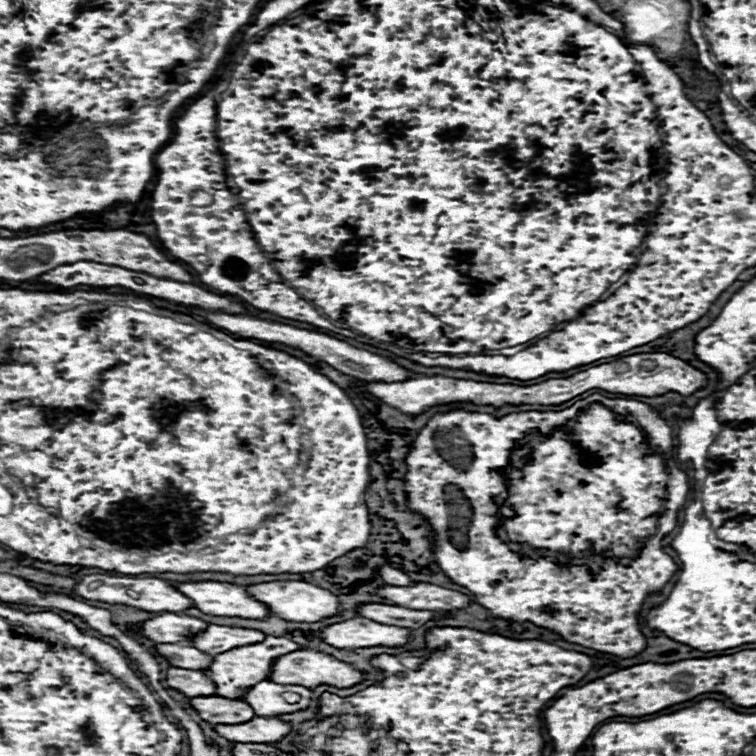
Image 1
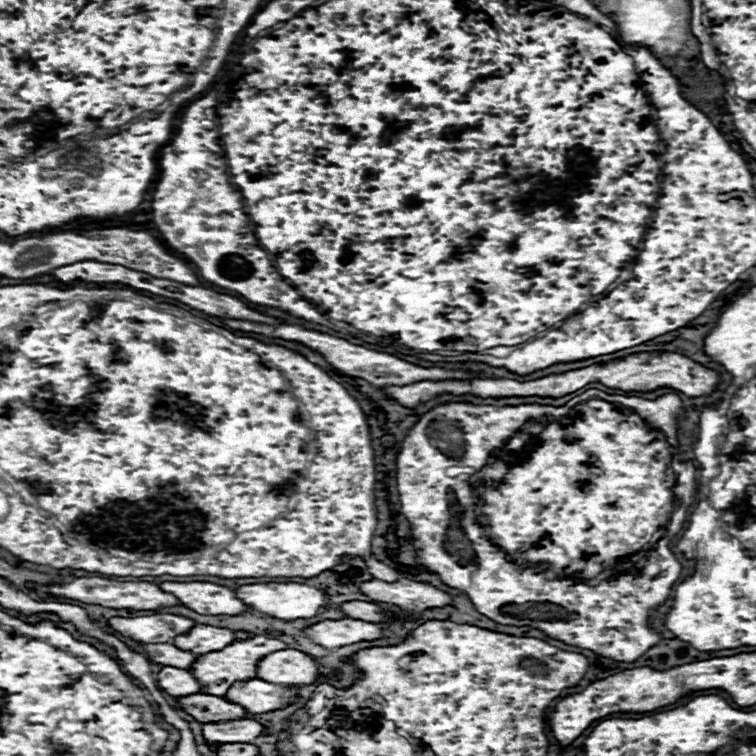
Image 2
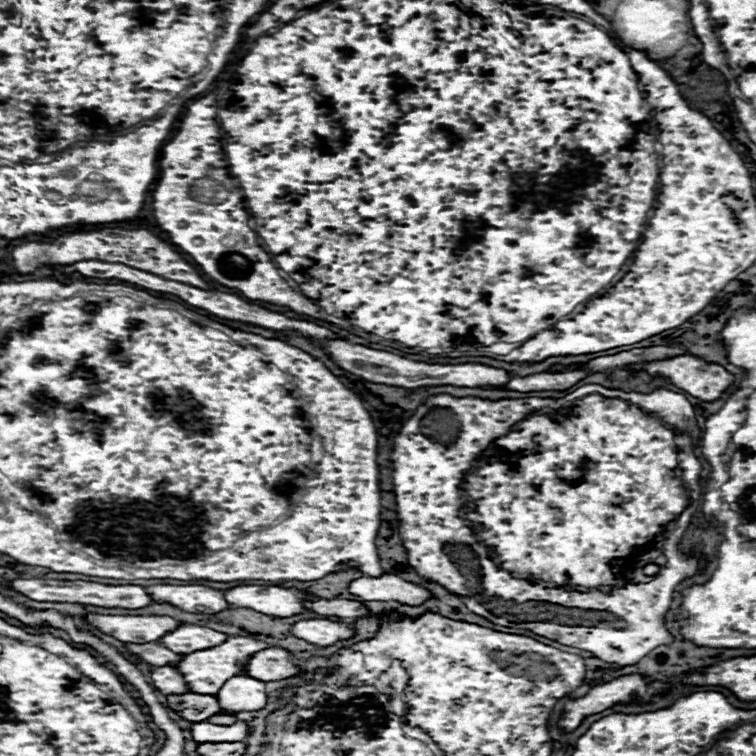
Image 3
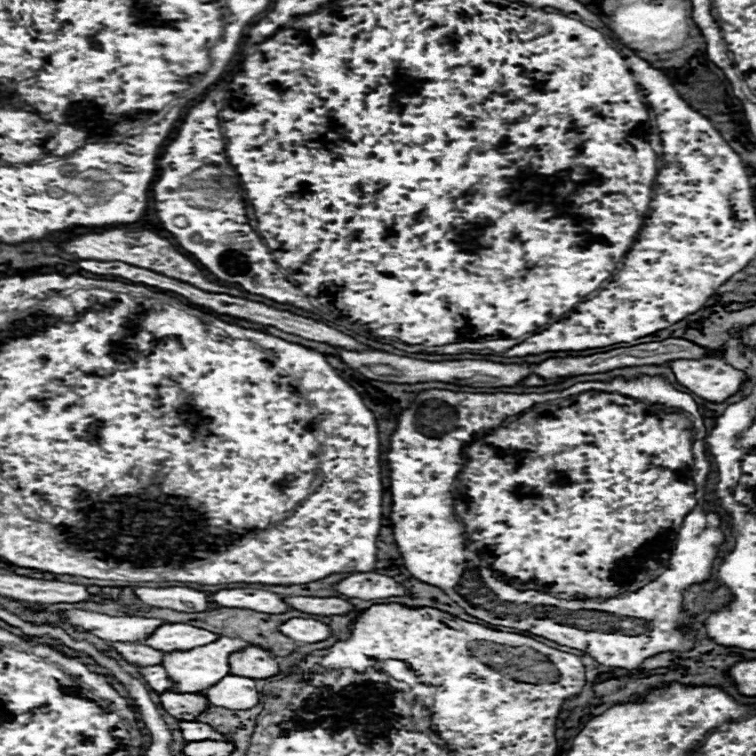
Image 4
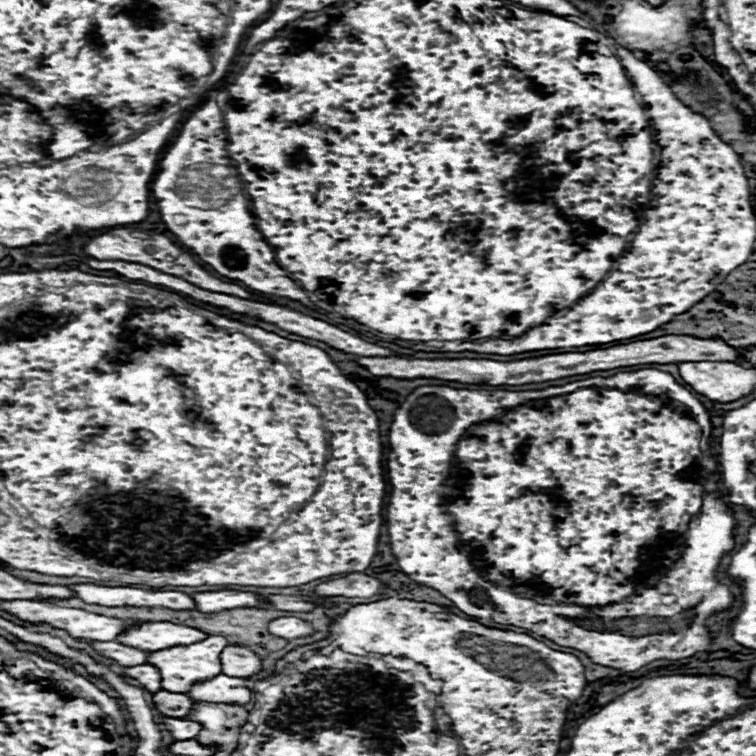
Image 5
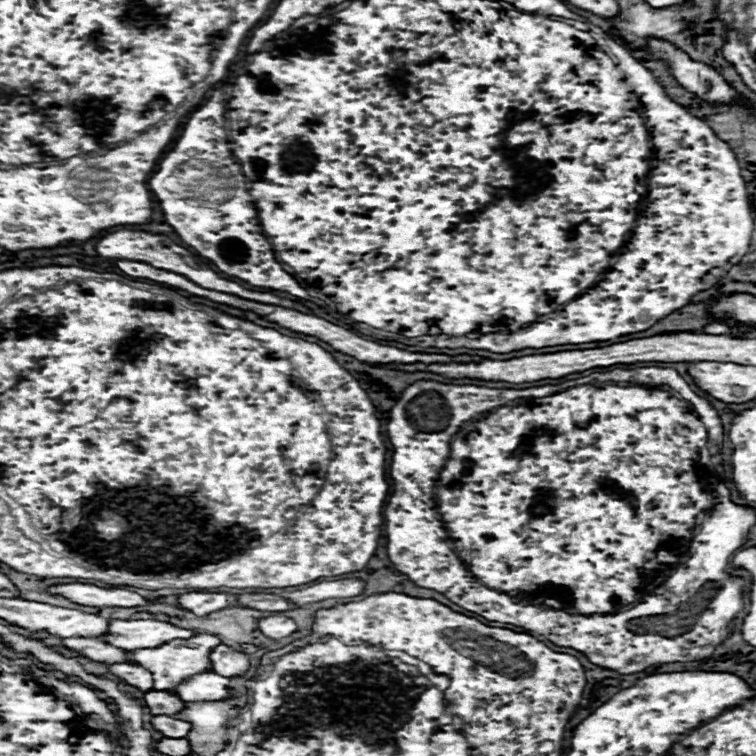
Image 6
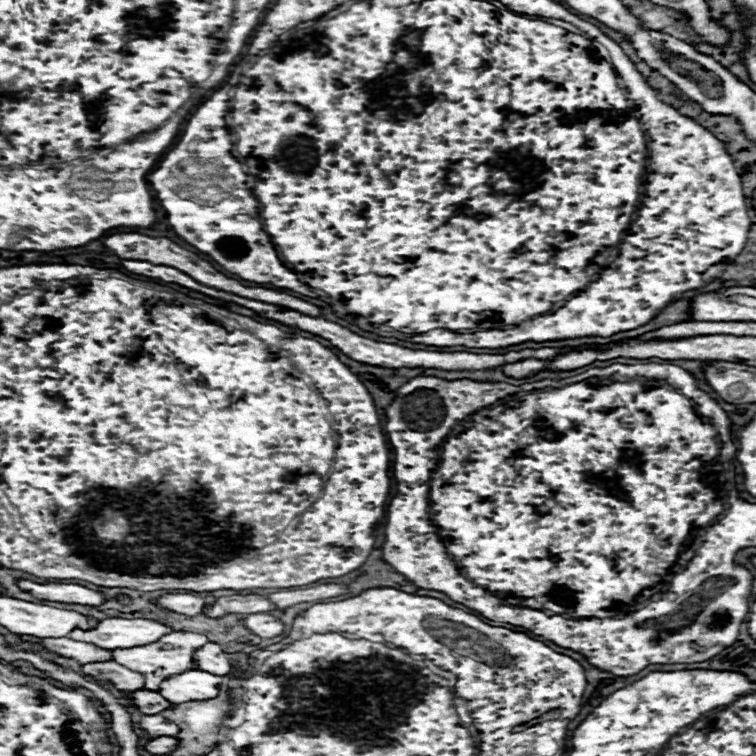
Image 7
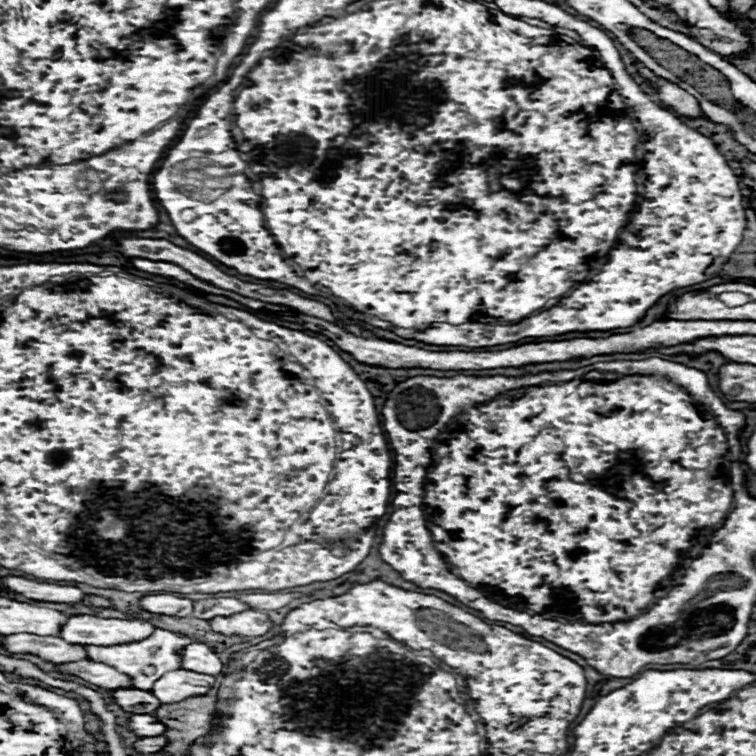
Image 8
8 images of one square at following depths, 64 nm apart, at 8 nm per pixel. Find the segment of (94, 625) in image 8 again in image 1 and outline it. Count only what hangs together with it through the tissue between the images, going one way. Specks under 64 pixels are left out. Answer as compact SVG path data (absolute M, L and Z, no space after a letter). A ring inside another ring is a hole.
M210 624L206 632L198 634L194 638L194 646L206 654L218 654L226 652L230 648L238 648L242 644L258 644L266 638L260 630L248 630L248 628L232 628L232 626L218 626Z

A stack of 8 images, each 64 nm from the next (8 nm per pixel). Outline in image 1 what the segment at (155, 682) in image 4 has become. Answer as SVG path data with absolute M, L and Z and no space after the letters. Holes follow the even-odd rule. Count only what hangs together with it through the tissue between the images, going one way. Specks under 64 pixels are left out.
M170 668L166 672L166 684L174 690L184 692L190 696L212 696L216 694L216 684L206 678L200 670L184 670L184 668Z

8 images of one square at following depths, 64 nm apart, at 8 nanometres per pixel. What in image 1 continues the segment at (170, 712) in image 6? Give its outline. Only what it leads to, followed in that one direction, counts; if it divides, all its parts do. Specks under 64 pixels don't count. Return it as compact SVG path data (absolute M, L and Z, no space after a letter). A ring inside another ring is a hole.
M198 696L190 700L192 708L210 724L238 724L252 720L256 714L250 704L222 696Z

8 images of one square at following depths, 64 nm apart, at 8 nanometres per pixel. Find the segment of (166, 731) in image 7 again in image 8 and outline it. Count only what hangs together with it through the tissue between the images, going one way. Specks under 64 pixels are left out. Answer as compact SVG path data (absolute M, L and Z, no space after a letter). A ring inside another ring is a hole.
M134 714L130 718L130 730L138 736L162 736L166 732L166 726L150 714Z

